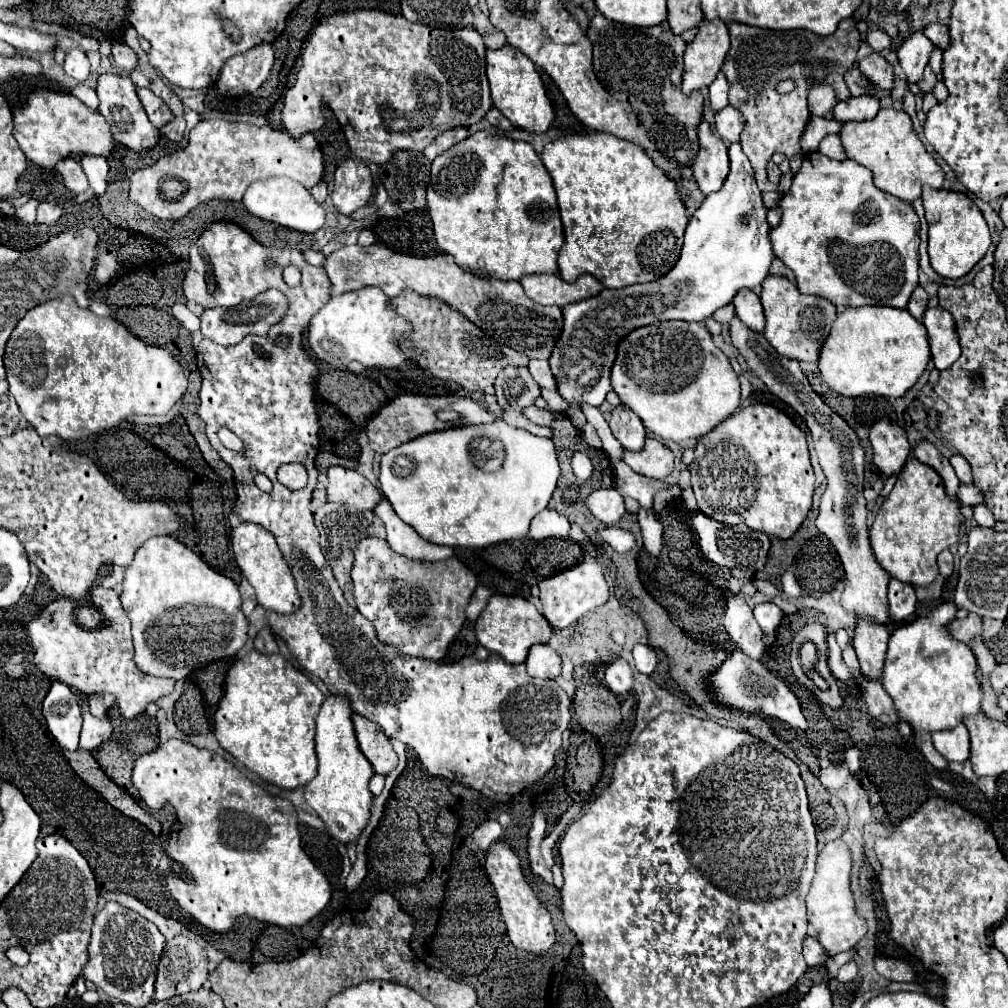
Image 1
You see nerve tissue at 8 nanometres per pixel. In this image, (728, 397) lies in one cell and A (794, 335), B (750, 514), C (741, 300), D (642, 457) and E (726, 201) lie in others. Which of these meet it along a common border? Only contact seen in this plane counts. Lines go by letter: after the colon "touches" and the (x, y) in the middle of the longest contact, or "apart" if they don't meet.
A: apart
B: touches (719, 424)
C: apart
D: touches (658, 438)
E: touches (641, 326)

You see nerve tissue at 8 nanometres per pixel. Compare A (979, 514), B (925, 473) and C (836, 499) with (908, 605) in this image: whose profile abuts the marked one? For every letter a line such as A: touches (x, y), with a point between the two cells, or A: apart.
A: apart
B: touches (903, 582)
C: touches (887, 600)

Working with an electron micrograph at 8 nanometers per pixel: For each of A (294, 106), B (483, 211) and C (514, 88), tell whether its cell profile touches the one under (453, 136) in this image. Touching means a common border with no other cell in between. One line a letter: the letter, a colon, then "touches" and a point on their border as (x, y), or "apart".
A: touches (443, 132)
B: touches (449, 148)
C: apart

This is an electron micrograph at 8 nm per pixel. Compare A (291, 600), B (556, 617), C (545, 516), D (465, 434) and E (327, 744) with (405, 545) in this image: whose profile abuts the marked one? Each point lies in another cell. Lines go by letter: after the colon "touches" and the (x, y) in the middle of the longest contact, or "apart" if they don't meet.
A: apart
B: apart
C: apart
D: touches (415, 529)
E: apart

